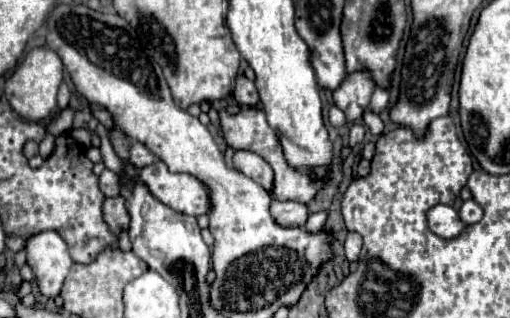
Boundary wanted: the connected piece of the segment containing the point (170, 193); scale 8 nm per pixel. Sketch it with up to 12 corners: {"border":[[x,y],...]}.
{"border":[[162,161],[140,169],[150,193],[186,215],[208,213],[208,191]]}

